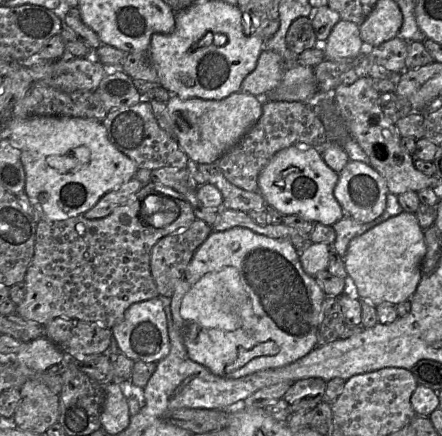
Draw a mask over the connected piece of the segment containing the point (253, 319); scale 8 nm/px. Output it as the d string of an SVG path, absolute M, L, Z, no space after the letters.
M233 227L212 231L198 247L170 298L170 310L189 358L216 376L238 379L289 365L310 353L317 346L325 297L315 279L304 271L299 251L290 242Z

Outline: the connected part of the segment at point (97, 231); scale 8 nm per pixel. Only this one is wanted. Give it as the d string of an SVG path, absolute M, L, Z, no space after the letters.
M152 182L104 218L87 219L78 215L60 221L40 220L36 224L33 258L24 279L25 298L17 305L16 314L41 325L55 318L74 318L111 329L124 319L125 311L132 304L159 296L150 270L151 250L162 237L188 228L195 220L183 194Z

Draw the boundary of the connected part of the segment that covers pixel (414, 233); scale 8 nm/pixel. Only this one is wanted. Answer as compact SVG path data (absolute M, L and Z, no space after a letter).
M403 211L353 238L344 257L344 264L361 300L375 306L386 302L397 305L414 295L423 277L422 263L426 252L424 230L416 214Z

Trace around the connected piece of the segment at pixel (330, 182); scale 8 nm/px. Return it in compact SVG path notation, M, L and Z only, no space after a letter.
M297 144L272 156L259 174L258 191L266 204L284 215L297 215L313 223L332 226L345 216L333 194L338 179L339 174L325 163L316 147Z

